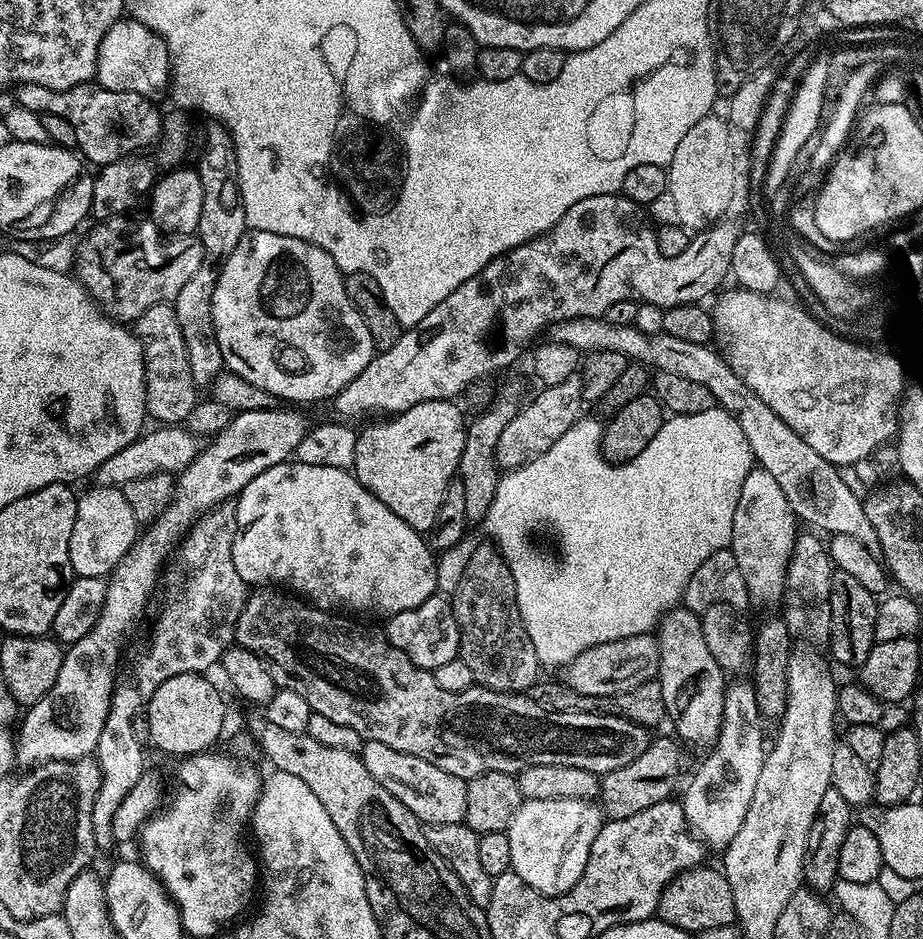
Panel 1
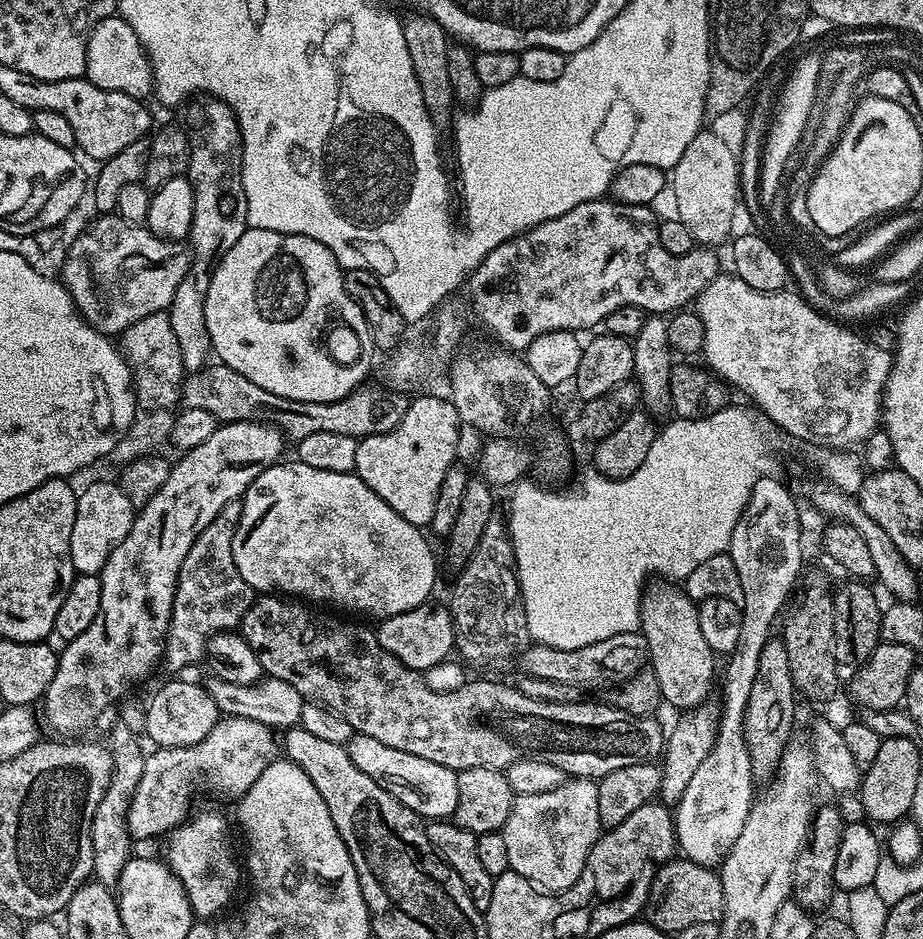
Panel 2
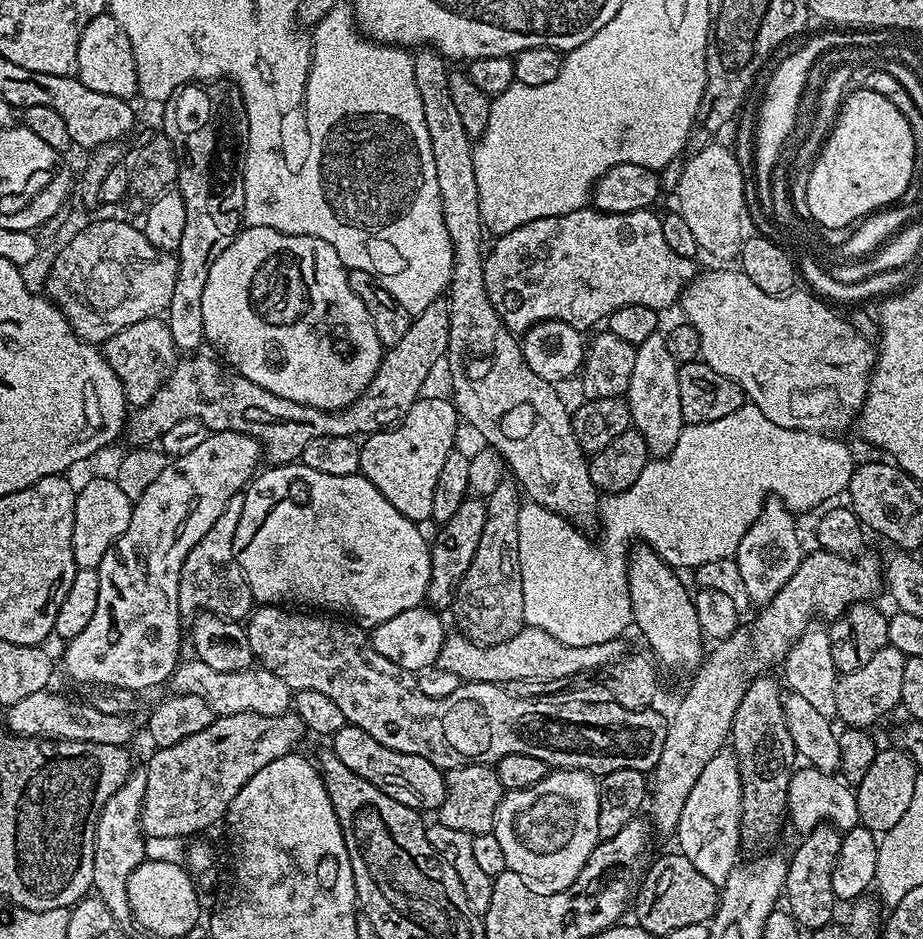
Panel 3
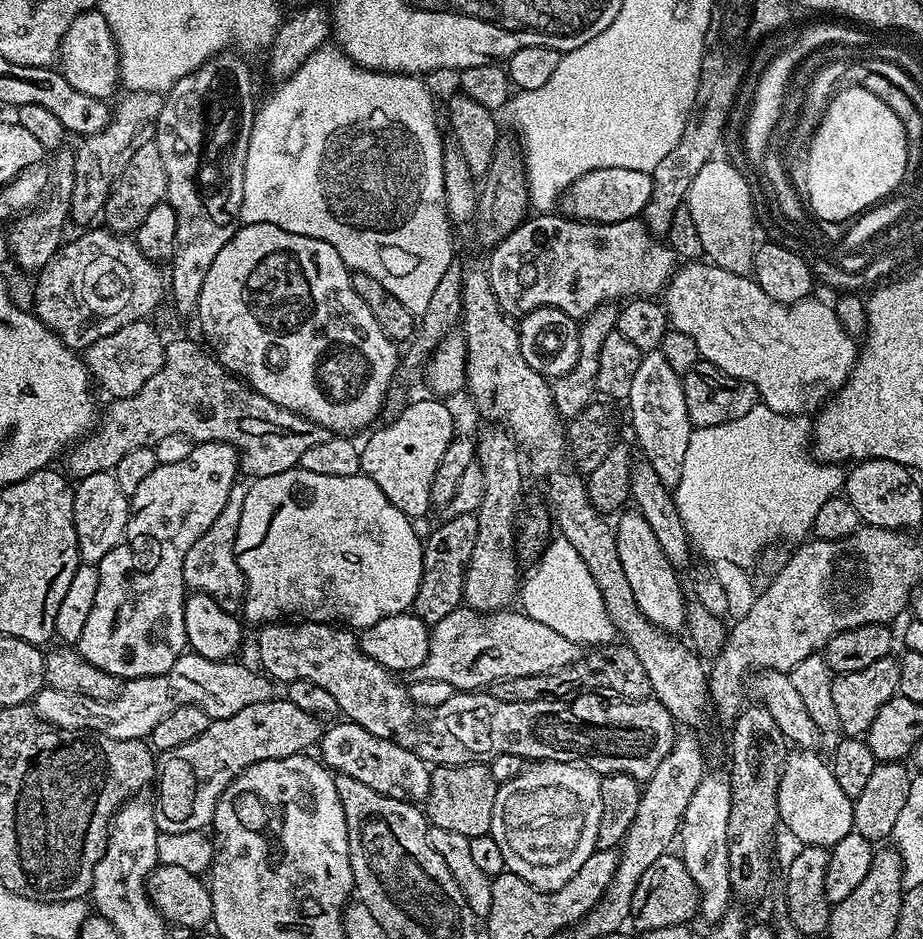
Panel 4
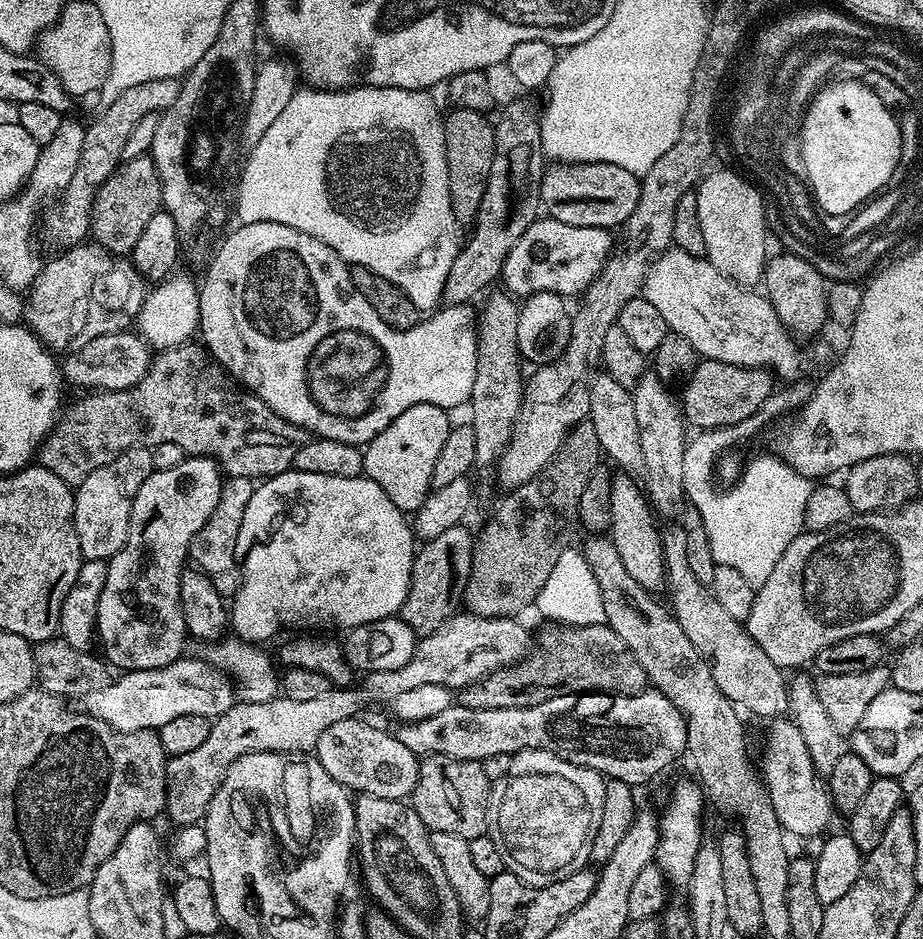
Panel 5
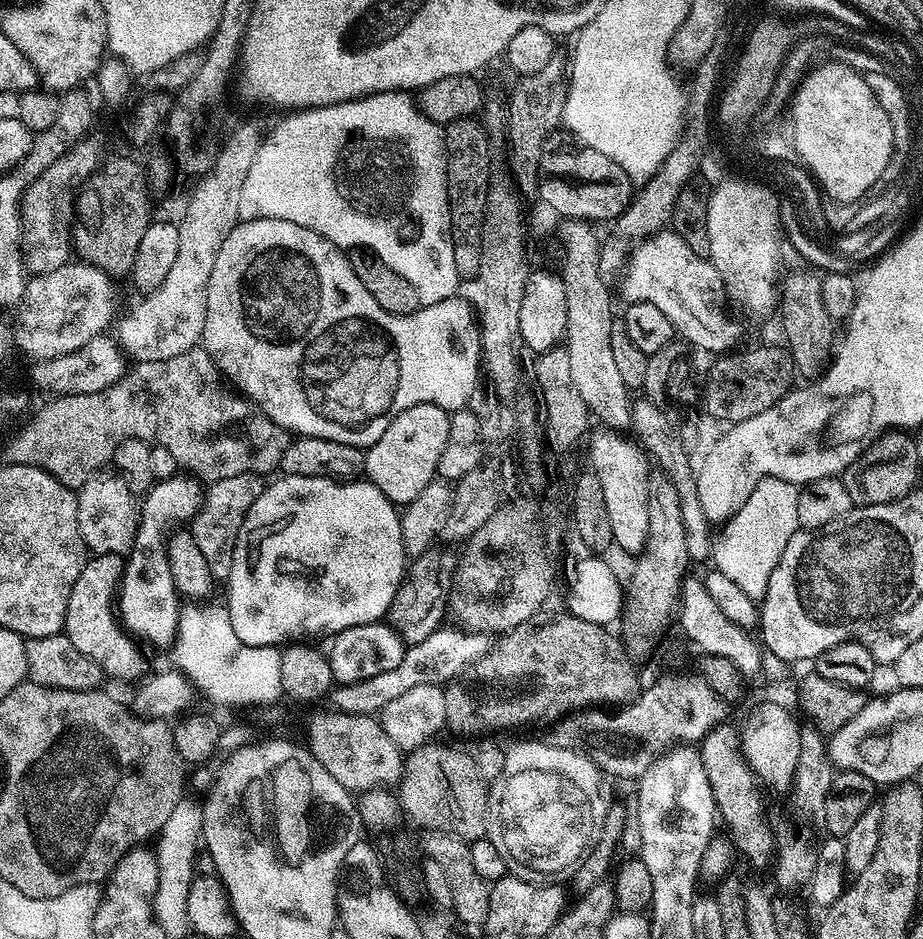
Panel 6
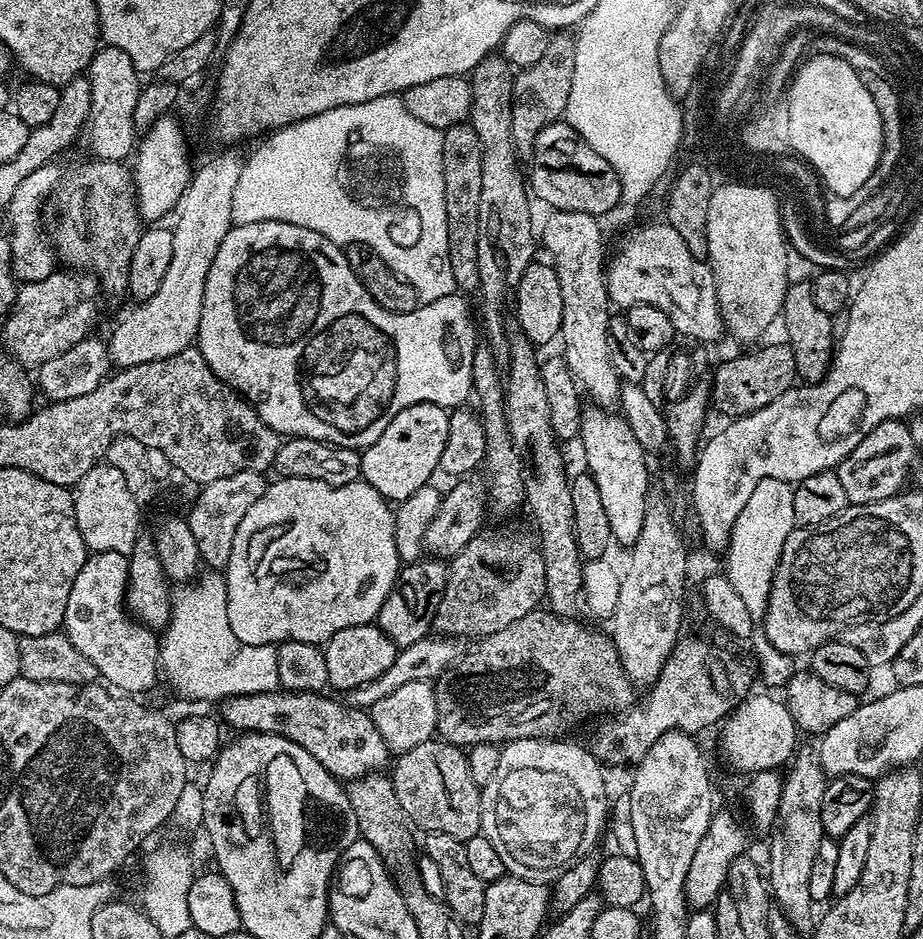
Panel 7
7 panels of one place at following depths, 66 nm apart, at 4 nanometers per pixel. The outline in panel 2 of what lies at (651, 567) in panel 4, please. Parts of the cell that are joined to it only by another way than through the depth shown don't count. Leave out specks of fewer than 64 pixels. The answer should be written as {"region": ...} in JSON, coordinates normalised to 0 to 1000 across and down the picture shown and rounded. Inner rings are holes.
{"region":[[[711,620],[701,623],[697,640],[693,645],[692,672],[698,674],[702,685],[702,701],[704,715],[713,722],[715,739],[720,751],[728,754],[741,754],[737,756],[754,756],[764,749],[763,745],[771,737],[771,723],[777,723],[777,700],[765,688],[765,679],[761,679],[761,667],[756,662],[758,653],[755,640],[750,639],[740,628],[728,620]]]}

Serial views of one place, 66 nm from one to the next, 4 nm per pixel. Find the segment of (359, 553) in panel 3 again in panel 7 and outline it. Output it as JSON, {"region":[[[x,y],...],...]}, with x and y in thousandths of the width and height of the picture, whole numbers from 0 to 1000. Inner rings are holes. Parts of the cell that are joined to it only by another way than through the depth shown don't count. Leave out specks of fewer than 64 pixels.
{"region":[[[313,507],[296,510],[284,530],[267,543],[267,552],[254,569],[254,586],[249,586],[245,606],[249,671],[263,686],[302,688],[309,682],[322,682],[350,687],[375,667],[404,663],[436,604],[427,579],[428,559],[421,534],[400,515],[354,515]]]}

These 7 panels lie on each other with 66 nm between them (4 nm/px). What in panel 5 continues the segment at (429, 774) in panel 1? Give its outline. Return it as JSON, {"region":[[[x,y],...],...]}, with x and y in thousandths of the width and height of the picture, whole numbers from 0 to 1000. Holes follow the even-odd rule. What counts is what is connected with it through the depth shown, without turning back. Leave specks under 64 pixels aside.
{"region":[[[391,765],[362,769],[348,782],[340,800],[342,810],[373,839],[386,846],[441,853],[453,833],[455,809],[424,778],[415,780]]]}

